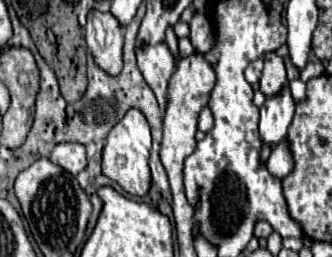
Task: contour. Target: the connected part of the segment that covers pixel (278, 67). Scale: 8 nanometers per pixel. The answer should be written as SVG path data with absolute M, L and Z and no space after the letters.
M268 51L264 55L264 71L260 77L260 91L268 97L278 93L278 89L286 83L286 67L282 57L276 51Z

